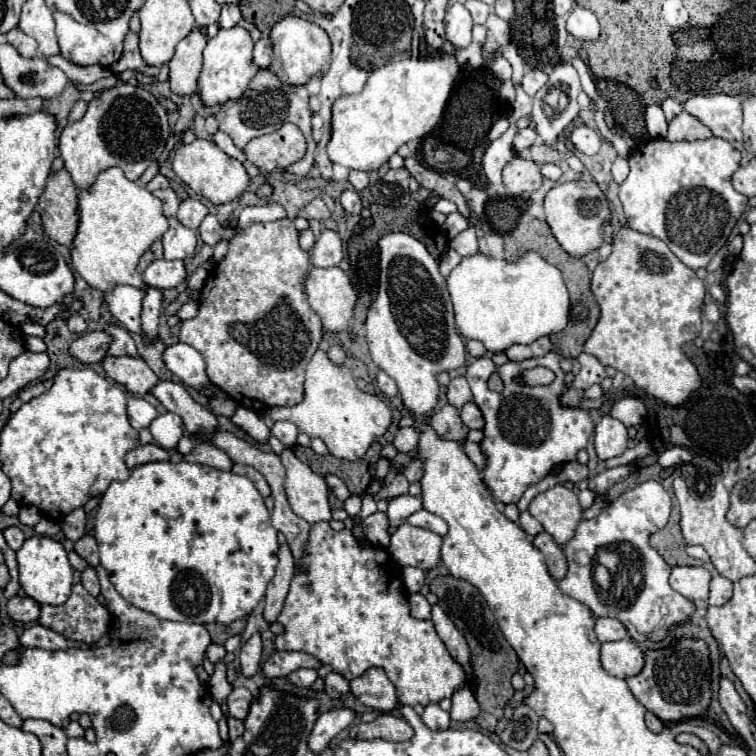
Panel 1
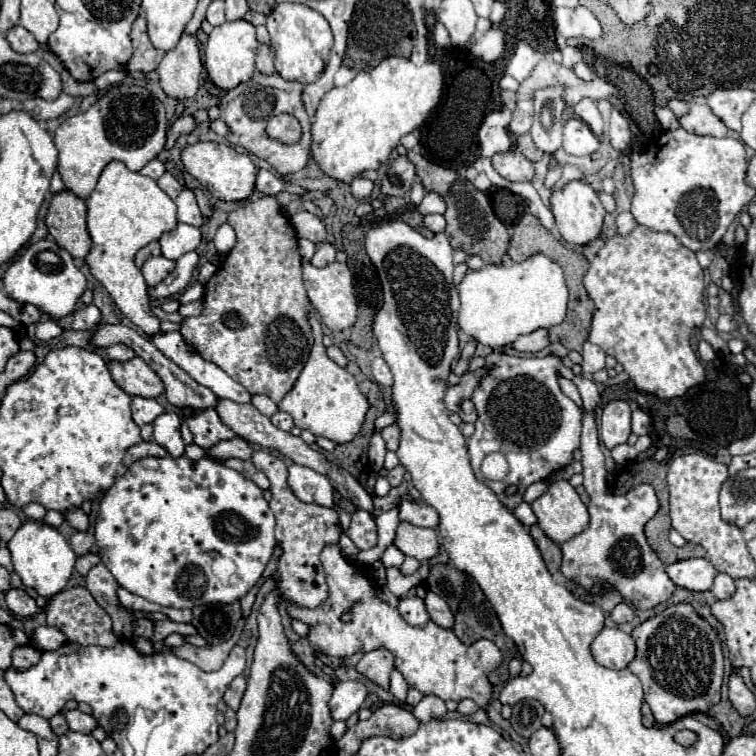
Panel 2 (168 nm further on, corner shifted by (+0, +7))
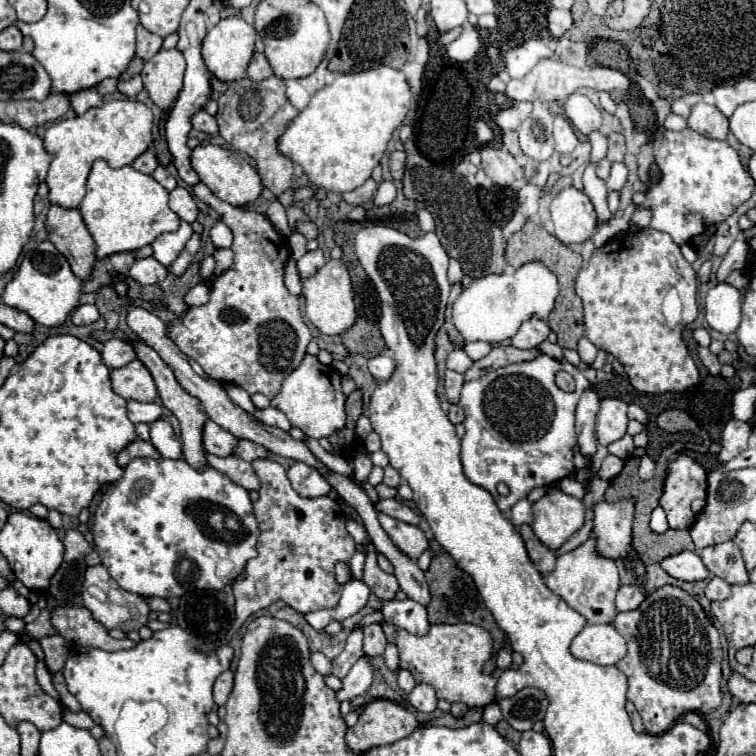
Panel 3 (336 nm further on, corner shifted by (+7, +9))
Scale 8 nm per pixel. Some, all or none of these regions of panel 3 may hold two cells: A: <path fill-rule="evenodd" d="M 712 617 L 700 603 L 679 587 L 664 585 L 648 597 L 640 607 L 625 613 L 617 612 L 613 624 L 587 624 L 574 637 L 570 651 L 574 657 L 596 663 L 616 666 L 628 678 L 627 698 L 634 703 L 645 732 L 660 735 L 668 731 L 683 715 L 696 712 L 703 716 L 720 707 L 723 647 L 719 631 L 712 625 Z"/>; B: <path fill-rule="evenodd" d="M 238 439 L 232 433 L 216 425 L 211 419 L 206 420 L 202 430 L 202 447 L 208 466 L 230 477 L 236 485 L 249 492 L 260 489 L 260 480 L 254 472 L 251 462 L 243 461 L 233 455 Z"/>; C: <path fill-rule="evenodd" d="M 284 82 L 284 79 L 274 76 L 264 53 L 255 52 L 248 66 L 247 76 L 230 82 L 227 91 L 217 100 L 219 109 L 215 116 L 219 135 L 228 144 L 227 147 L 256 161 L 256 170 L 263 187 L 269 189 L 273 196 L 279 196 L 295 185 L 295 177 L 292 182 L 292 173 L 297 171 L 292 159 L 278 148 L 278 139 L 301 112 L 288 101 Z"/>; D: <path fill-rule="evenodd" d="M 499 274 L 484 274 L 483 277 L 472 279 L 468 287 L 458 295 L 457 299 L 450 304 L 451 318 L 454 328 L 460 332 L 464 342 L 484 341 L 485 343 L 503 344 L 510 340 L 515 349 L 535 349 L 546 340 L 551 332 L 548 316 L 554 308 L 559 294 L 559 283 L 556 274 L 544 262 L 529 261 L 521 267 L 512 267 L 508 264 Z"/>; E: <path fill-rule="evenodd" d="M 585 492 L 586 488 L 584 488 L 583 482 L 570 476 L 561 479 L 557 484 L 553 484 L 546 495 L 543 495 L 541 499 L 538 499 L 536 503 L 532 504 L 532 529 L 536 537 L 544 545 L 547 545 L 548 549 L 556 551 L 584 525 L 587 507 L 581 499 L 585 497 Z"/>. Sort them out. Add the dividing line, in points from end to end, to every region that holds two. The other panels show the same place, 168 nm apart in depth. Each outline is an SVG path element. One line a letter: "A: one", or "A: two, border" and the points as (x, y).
A: two, border (613, 623), (614, 628), (626, 641), (625, 655), (614, 665)
B: two, border (205, 454), (209, 452), (218, 456), (232, 455)
C: two, border (246, 76), (254, 80), (262, 80), (268, 76), (273, 76)
D: two, border (546, 321), (534, 318), (528, 319), (509, 339)
E: two, border (552, 487), (557, 486), (580, 500)

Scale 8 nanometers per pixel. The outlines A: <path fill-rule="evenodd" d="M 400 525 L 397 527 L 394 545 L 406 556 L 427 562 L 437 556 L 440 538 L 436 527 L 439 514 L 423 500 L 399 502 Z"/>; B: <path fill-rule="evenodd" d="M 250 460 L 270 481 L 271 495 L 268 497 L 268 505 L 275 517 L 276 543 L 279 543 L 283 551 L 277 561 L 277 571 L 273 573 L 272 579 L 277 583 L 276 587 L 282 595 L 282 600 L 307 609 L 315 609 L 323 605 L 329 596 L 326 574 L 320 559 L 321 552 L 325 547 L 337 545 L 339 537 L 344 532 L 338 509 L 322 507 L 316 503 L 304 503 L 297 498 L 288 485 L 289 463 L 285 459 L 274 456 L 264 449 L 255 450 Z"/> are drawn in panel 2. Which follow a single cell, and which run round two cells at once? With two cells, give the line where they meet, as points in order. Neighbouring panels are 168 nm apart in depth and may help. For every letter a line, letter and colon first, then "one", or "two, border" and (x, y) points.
A: two, border (400, 522), (406, 521), (418, 526), (435, 529)
B: one

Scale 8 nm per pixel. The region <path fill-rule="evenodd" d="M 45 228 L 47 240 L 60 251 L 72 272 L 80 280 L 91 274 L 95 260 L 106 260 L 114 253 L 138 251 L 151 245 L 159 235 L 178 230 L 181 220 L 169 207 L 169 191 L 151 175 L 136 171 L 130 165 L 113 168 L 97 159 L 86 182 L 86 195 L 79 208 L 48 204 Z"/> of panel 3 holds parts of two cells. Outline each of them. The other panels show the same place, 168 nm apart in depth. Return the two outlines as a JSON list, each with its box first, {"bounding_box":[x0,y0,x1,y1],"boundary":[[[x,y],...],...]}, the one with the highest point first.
[{"bounding_box":[79,159,181,260],"boundary":[[[104,159],[92,164],[79,211],[94,238],[96,260],[106,260],[114,253],[138,251],[151,245],[159,235],[178,230],[181,222],[169,207],[169,191],[151,175],[140,173],[130,165],[110,167]]]},{"bounding_box":[46,204,96,280],"boundary":[[[56,204],[46,207],[47,240],[66,257],[76,277],[80,280],[88,278],[96,260],[96,246],[79,208],[64,208]]]}]

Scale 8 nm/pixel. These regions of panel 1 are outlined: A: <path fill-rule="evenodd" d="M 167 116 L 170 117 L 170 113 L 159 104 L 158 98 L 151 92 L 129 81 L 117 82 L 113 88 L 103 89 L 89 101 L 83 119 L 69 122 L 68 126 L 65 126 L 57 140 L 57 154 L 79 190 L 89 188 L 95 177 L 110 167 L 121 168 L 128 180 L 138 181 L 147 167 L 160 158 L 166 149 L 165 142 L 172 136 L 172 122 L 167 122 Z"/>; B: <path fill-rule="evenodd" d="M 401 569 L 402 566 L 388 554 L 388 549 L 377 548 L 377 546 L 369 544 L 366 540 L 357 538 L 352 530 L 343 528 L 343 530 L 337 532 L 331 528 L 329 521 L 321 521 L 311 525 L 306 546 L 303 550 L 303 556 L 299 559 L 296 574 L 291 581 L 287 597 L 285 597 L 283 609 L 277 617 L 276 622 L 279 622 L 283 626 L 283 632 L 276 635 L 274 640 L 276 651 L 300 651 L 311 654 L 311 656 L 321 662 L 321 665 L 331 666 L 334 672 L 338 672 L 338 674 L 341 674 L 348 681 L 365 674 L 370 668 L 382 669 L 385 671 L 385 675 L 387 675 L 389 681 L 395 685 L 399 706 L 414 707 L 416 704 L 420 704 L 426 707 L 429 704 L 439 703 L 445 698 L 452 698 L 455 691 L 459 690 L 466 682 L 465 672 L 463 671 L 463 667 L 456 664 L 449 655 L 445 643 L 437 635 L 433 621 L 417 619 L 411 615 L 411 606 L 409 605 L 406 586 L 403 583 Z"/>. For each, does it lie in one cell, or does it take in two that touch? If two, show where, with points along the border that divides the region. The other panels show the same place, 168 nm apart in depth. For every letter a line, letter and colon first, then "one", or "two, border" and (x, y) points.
A: one
B: one

